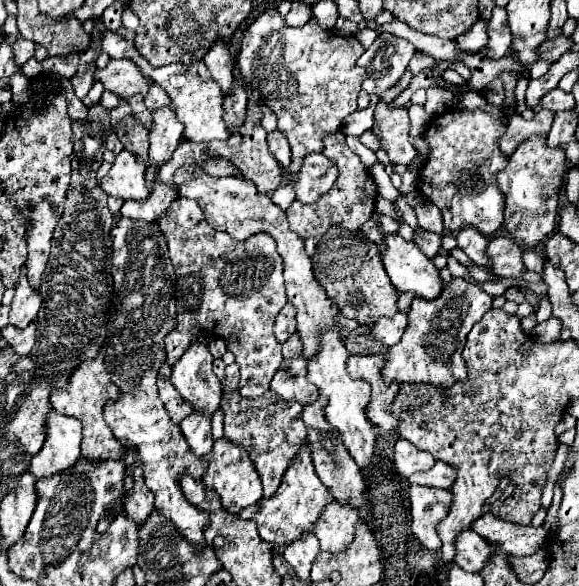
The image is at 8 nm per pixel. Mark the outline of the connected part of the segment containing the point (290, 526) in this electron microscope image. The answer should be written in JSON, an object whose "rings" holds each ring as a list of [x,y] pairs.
{"rings":[[[301,447],[299,457],[291,463],[287,473],[283,475],[283,483],[277,489],[277,493],[271,499],[257,501],[255,505],[249,507],[249,511],[241,511],[239,517],[255,521],[259,525],[257,529],[259,529],[259,535],[263,541],[279,543],[283,547],[285,543],[293,543],[301,535],[311,533],[315,521],[319,521],[325,505],[329,505],[329,503],[333,503],[333,497],[315,473],[309,447]]]}

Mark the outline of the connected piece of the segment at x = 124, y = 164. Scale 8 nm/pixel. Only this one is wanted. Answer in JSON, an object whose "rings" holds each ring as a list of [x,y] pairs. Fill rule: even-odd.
{"rings":[[[121,151],[115,157],[111,171],[101,179],[101,189],[123,201],[149,197],[149,189],[145,185],[145,165],[141,165],[129,151]]]}

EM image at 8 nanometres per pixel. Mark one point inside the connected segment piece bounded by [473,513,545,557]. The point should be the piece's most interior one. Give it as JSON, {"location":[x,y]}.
{"location":[516,539]}

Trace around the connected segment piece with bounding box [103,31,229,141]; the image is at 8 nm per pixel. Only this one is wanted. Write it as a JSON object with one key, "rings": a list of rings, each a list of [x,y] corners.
{"rings":[[[113,31],[103,33],[103,51],[109,53],[111,59],[129,59],[129,61],[133,61],[145,77],[159,83],[167,91],[167,95],[173,101],[173,107],[177,111],[179,121],[183,121],[183,125],[185,125],[185,135],[187,135],[189,141],[213,141],[213,139],[225,141],[229,137],[229,131],[227,131],[225,121],[223,121],[223,95],[221,95],[221,89],[213,81],[213,77],[209,75],[203,61],[193,63],[193,65],[173,63],[173,65],[165,65],[165,67],[155,69],[145,61],[145,57],[141,57],[141,53],[137,53],[133,41],[125,41],[119,35],[115,35]]]}

